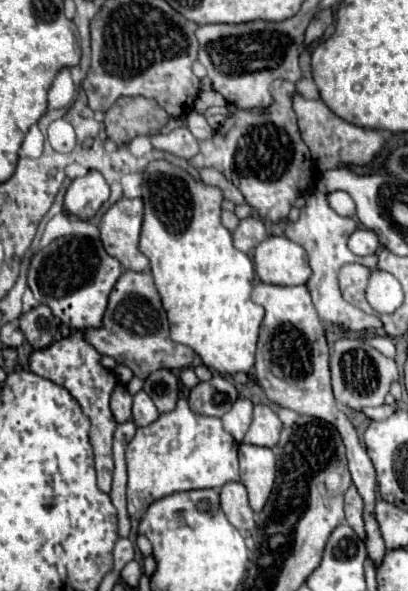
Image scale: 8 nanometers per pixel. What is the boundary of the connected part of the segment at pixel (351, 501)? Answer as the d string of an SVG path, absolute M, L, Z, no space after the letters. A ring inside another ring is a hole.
M350 487L350 489L346 491L346 503L344 503L346 521L348 521L348 525L364 539L364 519L362 519L362 509L364 509L364 503L360 503L360 495L358 495L356 487Z

